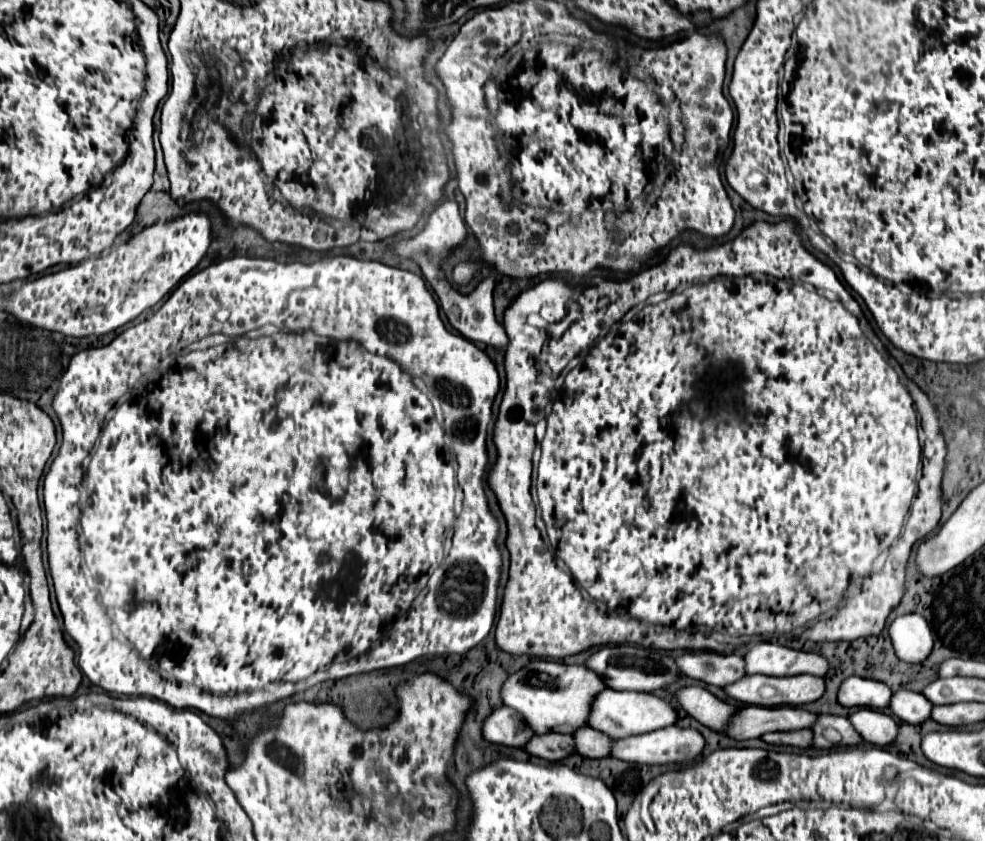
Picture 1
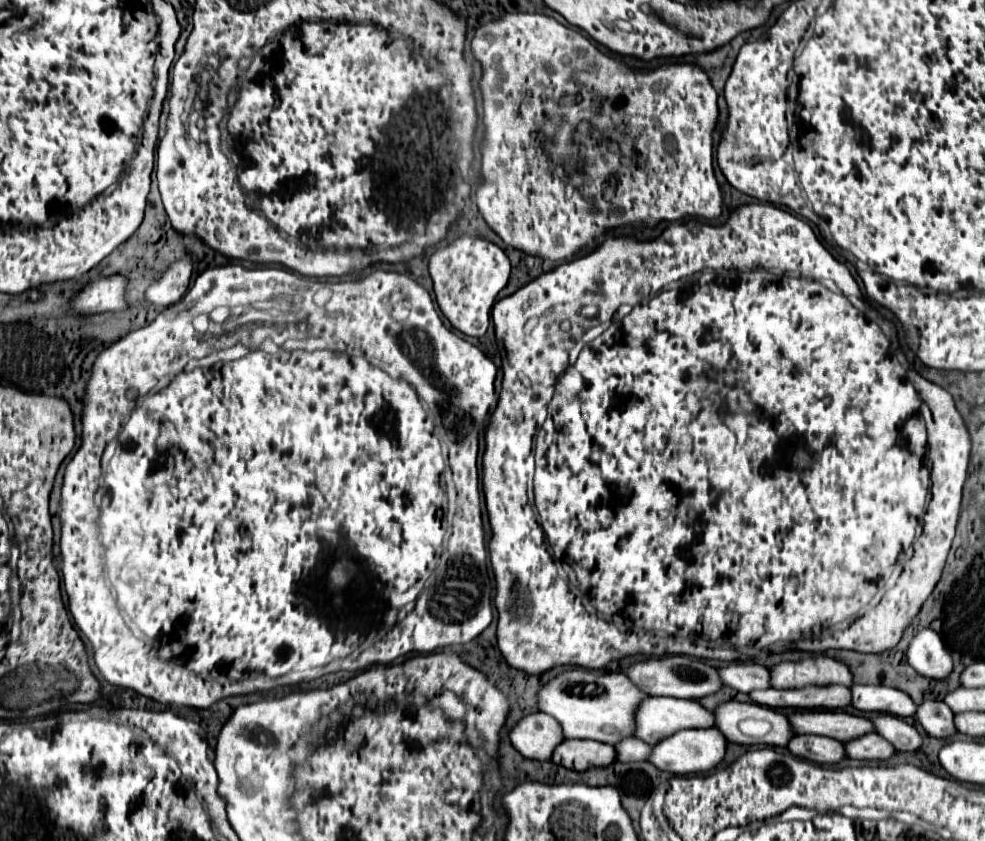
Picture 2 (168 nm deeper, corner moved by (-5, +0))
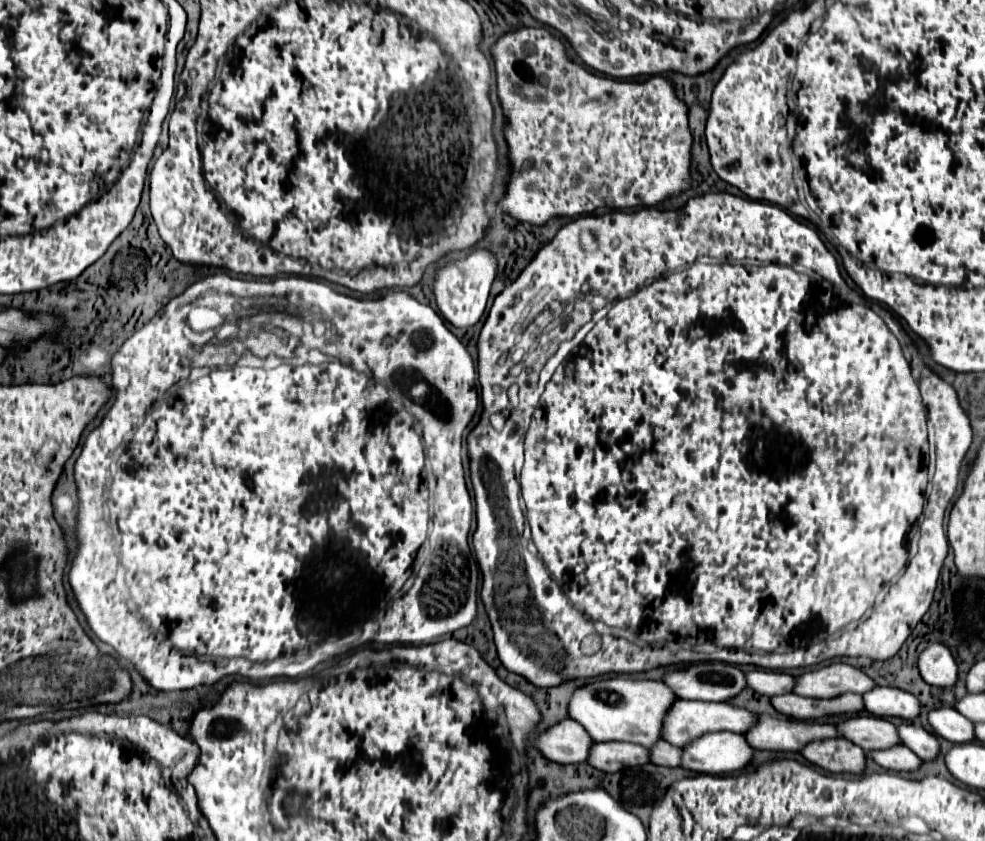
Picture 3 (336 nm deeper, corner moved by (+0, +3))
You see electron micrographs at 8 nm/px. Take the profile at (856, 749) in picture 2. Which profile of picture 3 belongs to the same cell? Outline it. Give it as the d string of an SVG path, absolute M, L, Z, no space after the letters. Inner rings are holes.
M896 744L886 750L874 750L870 752L870 756L882 768L896 770L896 772L912 772L922 764L922 760L902 744Z

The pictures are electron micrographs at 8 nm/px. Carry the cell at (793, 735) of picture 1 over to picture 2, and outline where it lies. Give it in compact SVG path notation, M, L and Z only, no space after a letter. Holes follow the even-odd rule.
M795 735L787 747L793 755L819 765L833 765L847 757L841 741L823 735Z

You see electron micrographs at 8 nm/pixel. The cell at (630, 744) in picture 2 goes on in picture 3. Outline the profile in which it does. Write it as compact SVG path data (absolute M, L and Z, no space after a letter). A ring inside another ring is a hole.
M658 740L650 748L650 762L660 766L678 766L680 764L680 750L664 740Z

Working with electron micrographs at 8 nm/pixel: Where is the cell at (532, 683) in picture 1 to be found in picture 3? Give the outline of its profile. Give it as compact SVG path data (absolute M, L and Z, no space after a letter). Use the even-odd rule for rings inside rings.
M600 676L594 682L574 690L568 704L568 718L582 724L594 742L618 740L648 748L660 740L662 714L666 714L674 700L674 692L670 692L662 682L632 680L624 676Z

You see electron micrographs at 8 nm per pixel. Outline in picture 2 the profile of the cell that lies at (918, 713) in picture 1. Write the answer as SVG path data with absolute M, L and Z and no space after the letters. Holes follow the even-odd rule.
M925 701L923 705L917 707L915 715L931 737L945 739L957 733L957 727L953 721L955 715L943 701Z

